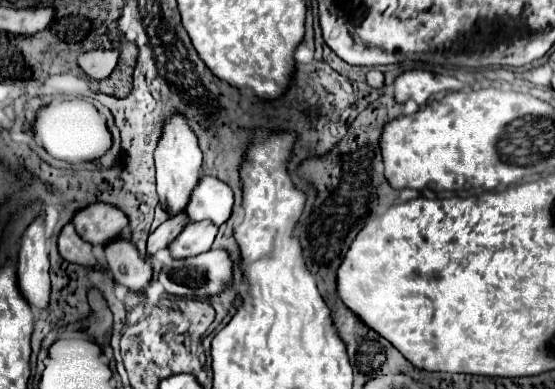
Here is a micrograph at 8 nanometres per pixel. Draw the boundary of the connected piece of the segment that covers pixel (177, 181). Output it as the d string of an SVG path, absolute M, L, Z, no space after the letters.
M174 111L162 127L162 135L154 149L154 163L156 163L156 183L158 183L158 197L160 205L174 215L174 211L184 211L186 203L190 201L190 191L194 183L198 183L198 175L202 169L202 151L198 147L198 137L188 125L188 119Z

